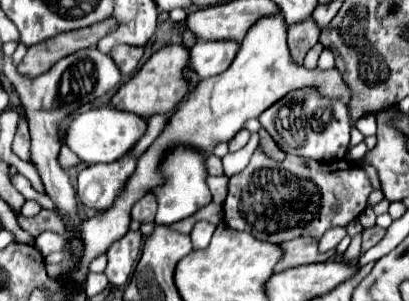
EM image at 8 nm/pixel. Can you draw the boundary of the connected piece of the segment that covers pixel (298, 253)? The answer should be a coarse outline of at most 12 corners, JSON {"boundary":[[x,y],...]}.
{"boundary":[[299,237],[281,243],[275,271],[323,263],[335,251],[319,253],[319,241]]}

